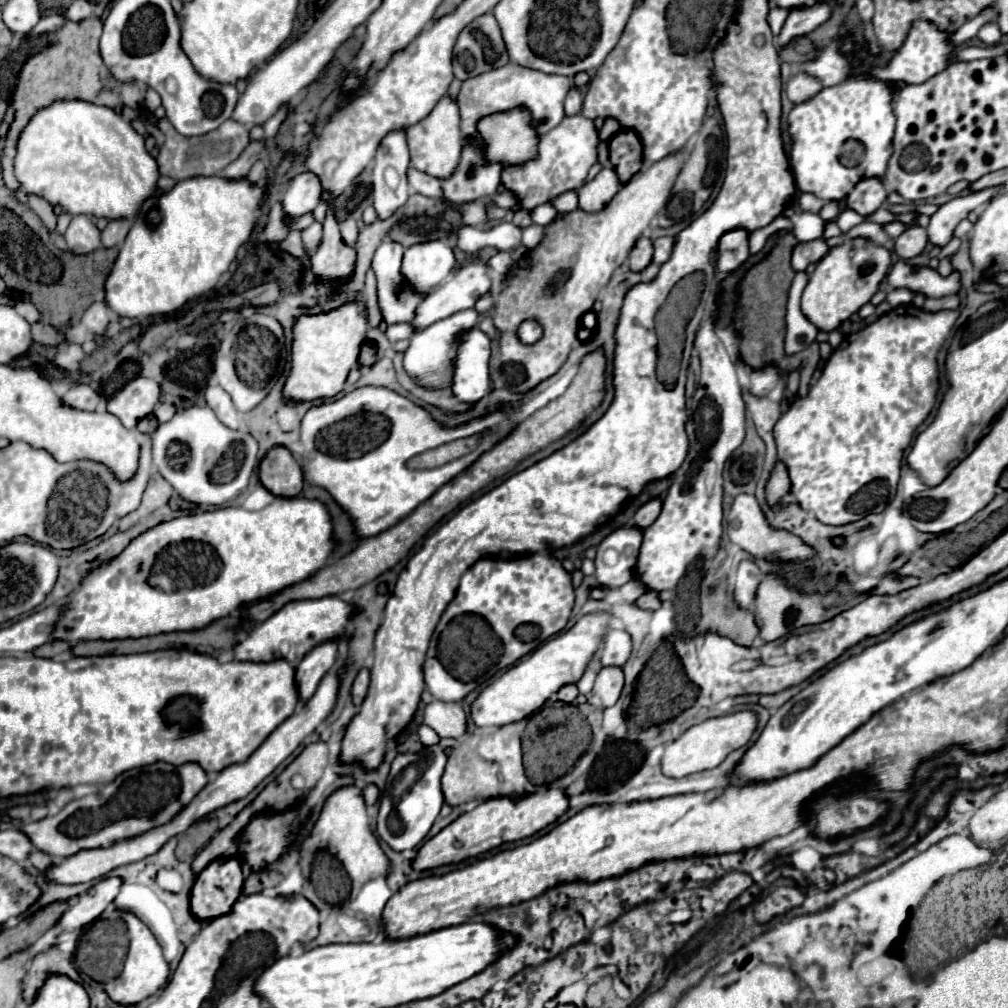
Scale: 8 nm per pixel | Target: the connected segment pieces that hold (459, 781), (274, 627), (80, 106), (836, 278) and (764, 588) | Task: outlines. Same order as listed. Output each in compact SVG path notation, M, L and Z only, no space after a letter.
M526 720L506 724L494 734L472 734L468 736L450 756L442 776L442 792L450 806L464 804L478 796L496 798L496 796L524 796L534 792L536 786L526 776L522 764L522 746L520 738L524 734Z
M326 596L320 600L298 600L288 602L280 612L274 612L264 624L258 624L234 646L236 660L268 662L276 658L286 658L292 664L298 664L314 646L338 638L346 632L346 620L352 612L352 606L342 602L338 596Z
M54 100L52 104L36 110L18 136L14 174L20 188L26 194L44 198L52 206L60 206L64 212L76 216L96 216L108 220L138 218L148 198L158 196L158 162L146 150L144 136L140 136L132 124L108 106L98 106L88 100Z
M852 238L840 246L832 246L828 254L816 262L814 272L802 294L802 312L816 324L818 330L836 330L844 320L860 310L878 292L880 282L888 276L892 268L890 250L878 246L870 238Z
M764 574L762 582L758 586L754 616L756 616L756 624L760 626L762 640L770 642L770 640L790 634L794 628L800 628L806 624L820 624L824 620L830 620L832 616L856 606L864 598L866 598L866 594L854 592L848 582L838 582L836 588L828 594L818 594L818 592L806 594L806 592L800 592L800 590L788 586L786 582L782 582L782 576L778 576L778 574Z

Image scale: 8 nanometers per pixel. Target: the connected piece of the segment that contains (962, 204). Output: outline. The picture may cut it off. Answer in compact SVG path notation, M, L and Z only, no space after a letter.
M986 188L986 190L974 192L970 196L958 196L950 202L942 204L940 210L930 216L928 242L934 244L934 246L944 248L954 238L954 228L958 226L958 222L964 220L970 210L980 206L982 198L992 196L992 192L996 192L996 188Z

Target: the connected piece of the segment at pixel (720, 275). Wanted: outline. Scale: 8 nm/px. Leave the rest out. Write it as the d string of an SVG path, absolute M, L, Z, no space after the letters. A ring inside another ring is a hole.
M728 232L720 238L718 244L718 272L716 272L716 282L720 284L728 274L738 270L746 258L750 256L748 252L748 232Z

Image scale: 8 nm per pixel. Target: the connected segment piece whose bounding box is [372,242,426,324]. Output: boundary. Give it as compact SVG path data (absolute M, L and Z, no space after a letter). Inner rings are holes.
M382 242L374 254L372 270L378 280L378 306L386 324L410 322L426 294L416 292L402 276L404 248L396 242Z

